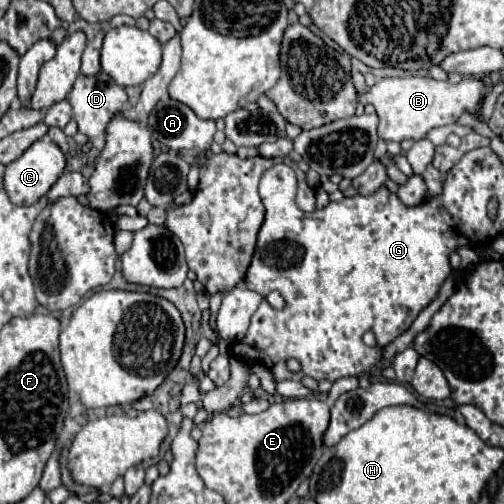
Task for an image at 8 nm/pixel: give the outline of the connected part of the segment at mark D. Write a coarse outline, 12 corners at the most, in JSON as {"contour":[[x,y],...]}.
{"contour":[[80,75],[68,101],[78,131],[102,137],[128,101],[112,77]]}

